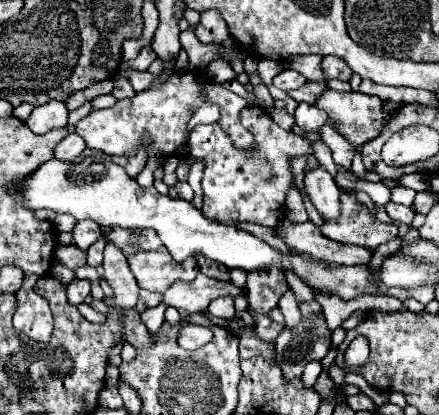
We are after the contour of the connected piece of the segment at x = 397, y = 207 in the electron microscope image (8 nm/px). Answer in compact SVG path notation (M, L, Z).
M388 202L386 204L386 212L388 212L388 216L394 222L408 224L408 226L410 226L410 222L414 218L414 208L408 208L408 206L402 206L402 204L394 204L394 202Z

